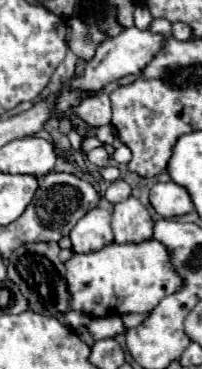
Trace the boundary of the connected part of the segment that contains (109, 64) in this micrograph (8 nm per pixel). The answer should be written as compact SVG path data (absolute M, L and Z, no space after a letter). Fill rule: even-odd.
M136 26L124 30L122 34L118 36L112 36L112 38L106 38L98 50L96 50L96 56L86 64L86 70L84 70L84 76L74 80L70 88L88 88L88 90L100 90L104 86L108 86L110 82L122 78L122 76L128 76L128 74L140 74L144 70L144 66L160 52L160 48L164 46L164 36L162 34L156 34L152 32L150 28L148 30L138 30Z

